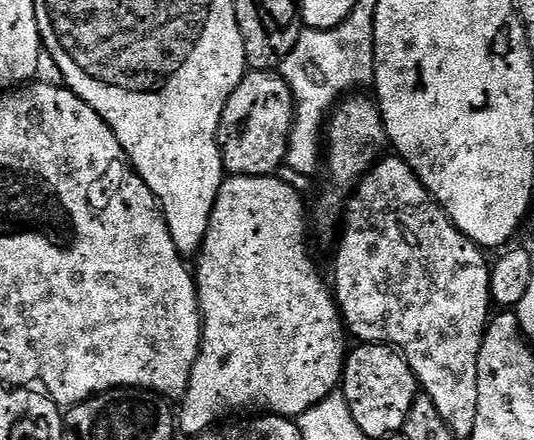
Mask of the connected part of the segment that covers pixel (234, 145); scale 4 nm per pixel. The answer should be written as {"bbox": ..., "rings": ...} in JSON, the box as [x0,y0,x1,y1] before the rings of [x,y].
{"bbox":[219,70,295,176],"rings":[[[251,70],[241,83],[231,89],[231,96],[219,120],[219,153],[223,159],[224,173],[232,176],[270,176],[278,173],[287,158],[287,142],[291,139],[291,126],[295,122],[295,97],[282,75],[271,70]]]}

